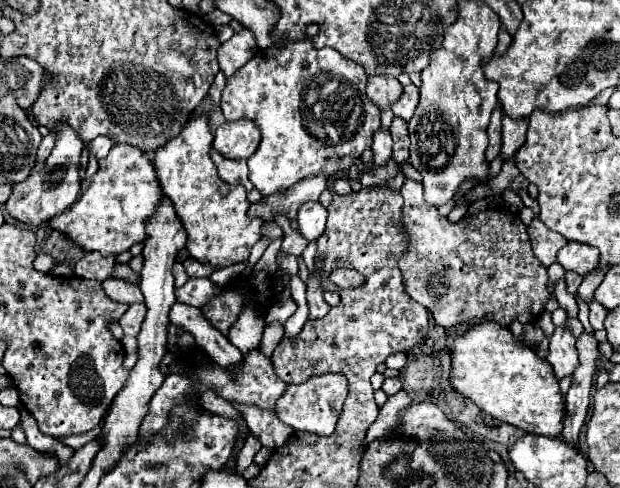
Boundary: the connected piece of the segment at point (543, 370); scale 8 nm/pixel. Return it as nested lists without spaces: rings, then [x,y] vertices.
[[[488,320],[462,334],[448,328],[446,338],[450,338],[448,352],[452,358],[450,384],[460,396],[472,400],[488,416],[524,432],[550,438],[562,432],[564,396],[560,394],[558,380],[554,378],[550,364],[538,358],[532,348],[512,338],[508,328]]]

